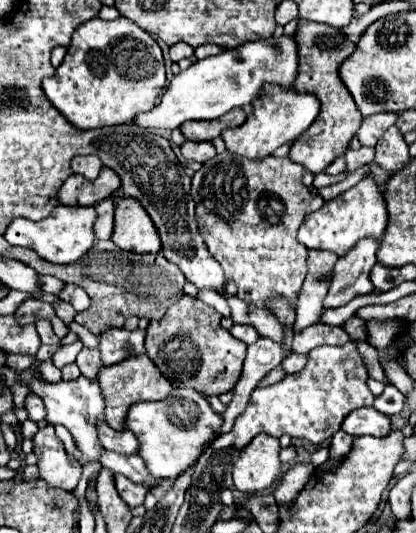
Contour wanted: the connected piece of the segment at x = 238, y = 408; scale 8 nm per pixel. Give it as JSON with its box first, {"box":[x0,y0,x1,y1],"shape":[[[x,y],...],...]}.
{"box":[220,338,284,434],"shape":[[[258,338],[256,344],[248,346],[248,354],[244,360],[244,370],[242,376],[236,384],[236,388],[232,390],[232,402],[226,406],[222,418],[224,418],[224,426],[220,426],[220,434],[226,434],[232,430],[234,420],[244,412],[252,390],[258,386],[258,382],[276,366],[280,366],[284,358],[284,352],[280,348],[280,344],[276,344],[274,340],[268,338]]]}

